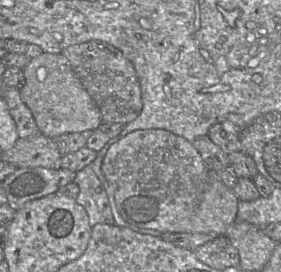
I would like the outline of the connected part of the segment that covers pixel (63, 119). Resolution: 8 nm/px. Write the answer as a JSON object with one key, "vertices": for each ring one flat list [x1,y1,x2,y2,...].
{"vertices":[[42,52,31,59,23,71,25,84,20,89,20,95,42,135,55,139,62,134,99,128,102,123,100,110,63,54]]}

